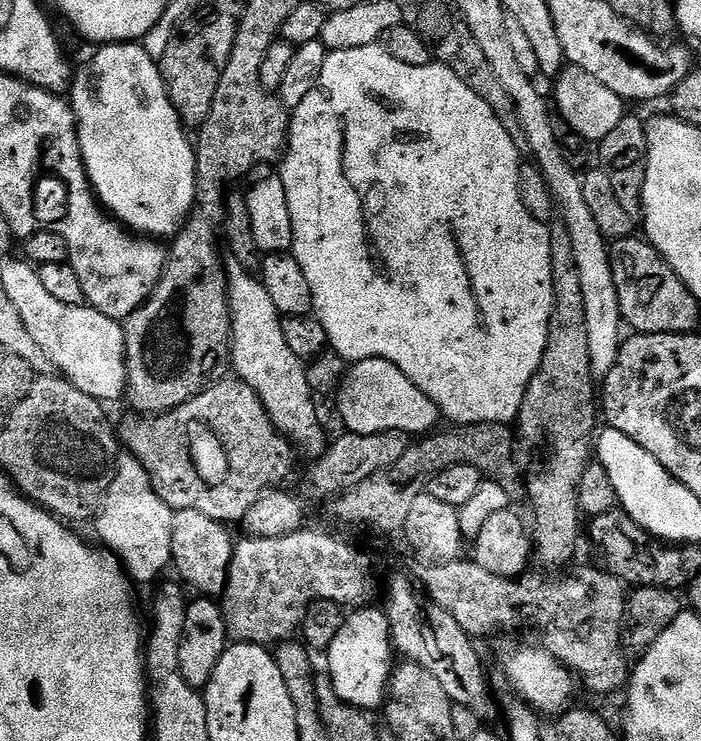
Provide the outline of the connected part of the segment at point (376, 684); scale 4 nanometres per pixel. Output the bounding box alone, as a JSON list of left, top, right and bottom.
[326,606,394,710]

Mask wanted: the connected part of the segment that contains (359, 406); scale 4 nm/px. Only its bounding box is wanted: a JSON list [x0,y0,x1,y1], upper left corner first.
[338,360,442,434]

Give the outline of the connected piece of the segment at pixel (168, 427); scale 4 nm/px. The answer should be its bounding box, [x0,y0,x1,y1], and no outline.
[120,378,293,526]

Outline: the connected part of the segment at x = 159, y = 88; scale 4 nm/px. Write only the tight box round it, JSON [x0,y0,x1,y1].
[70,42,196,238]

